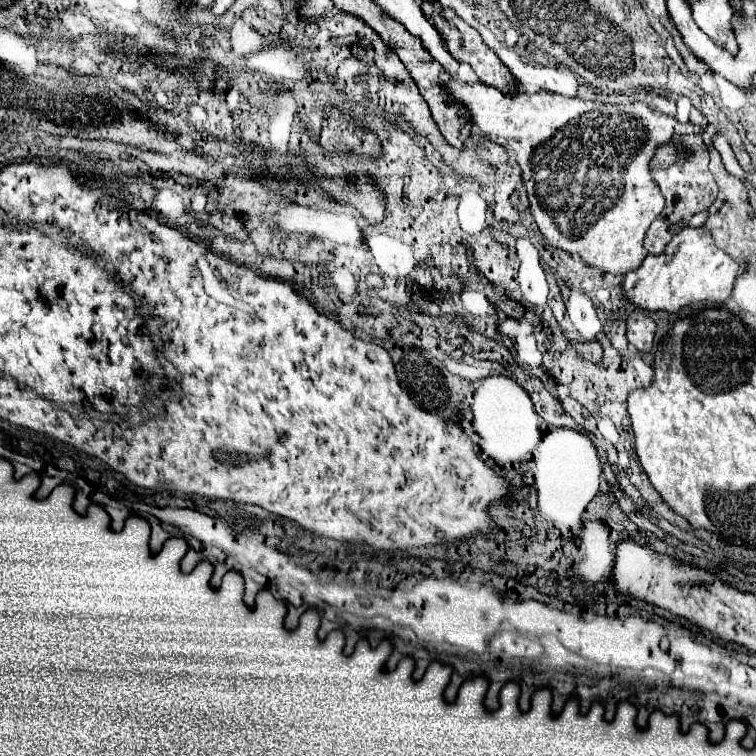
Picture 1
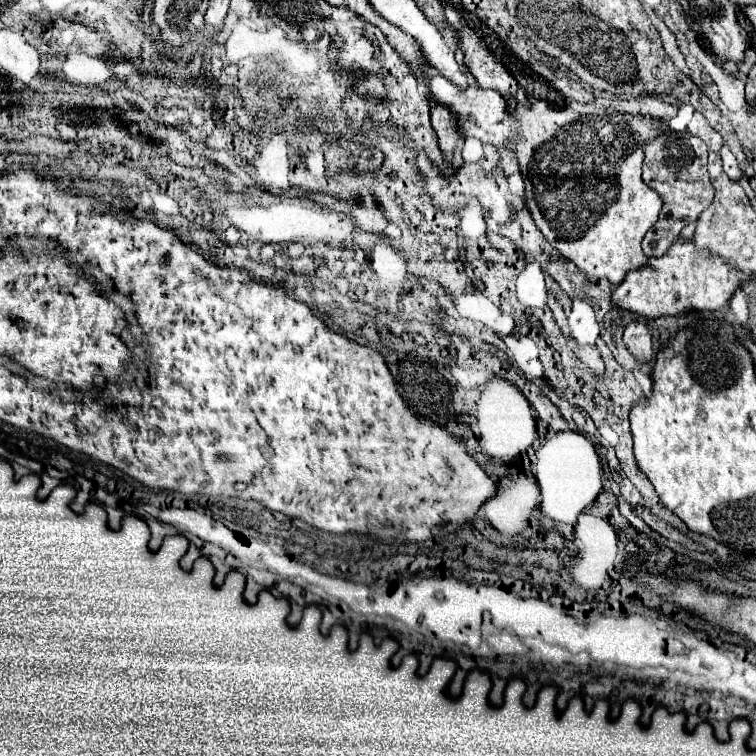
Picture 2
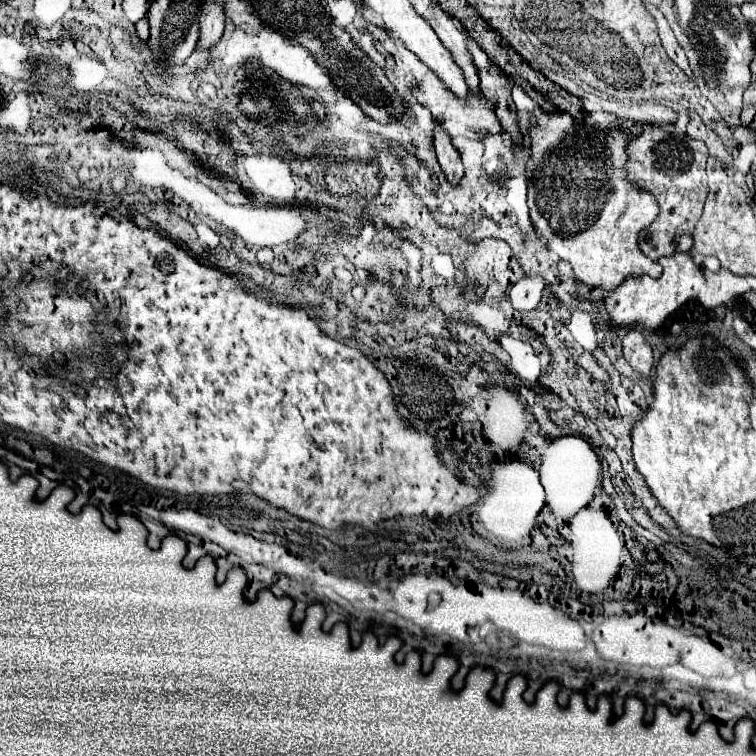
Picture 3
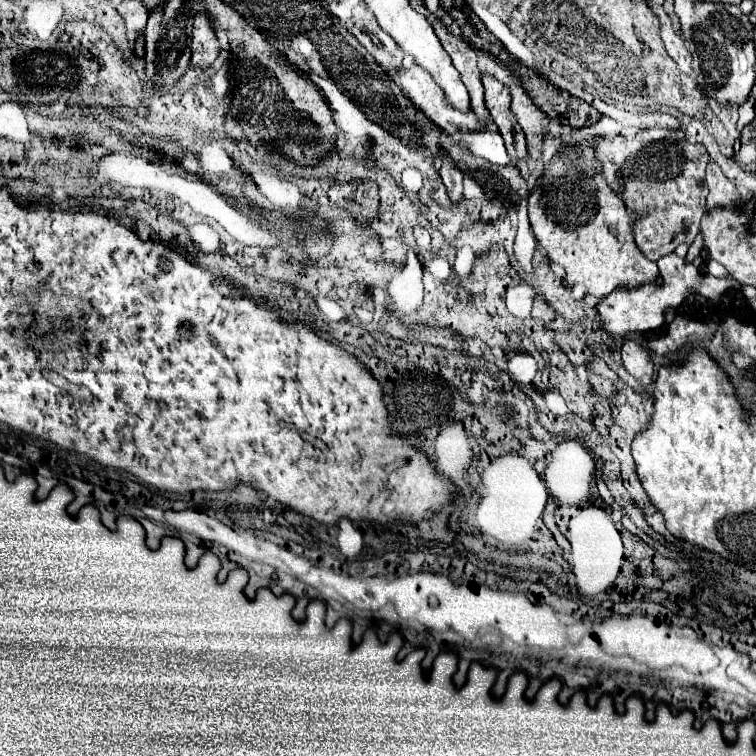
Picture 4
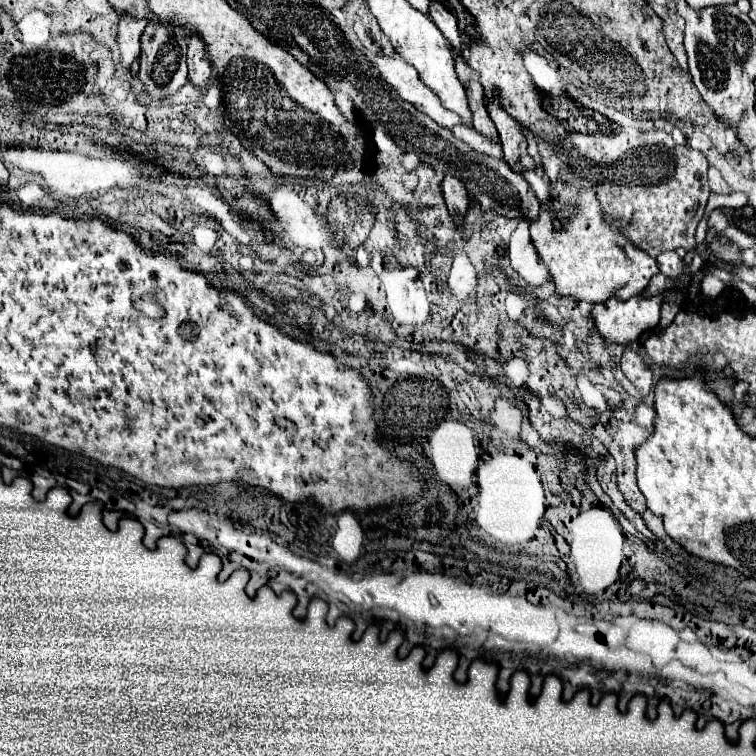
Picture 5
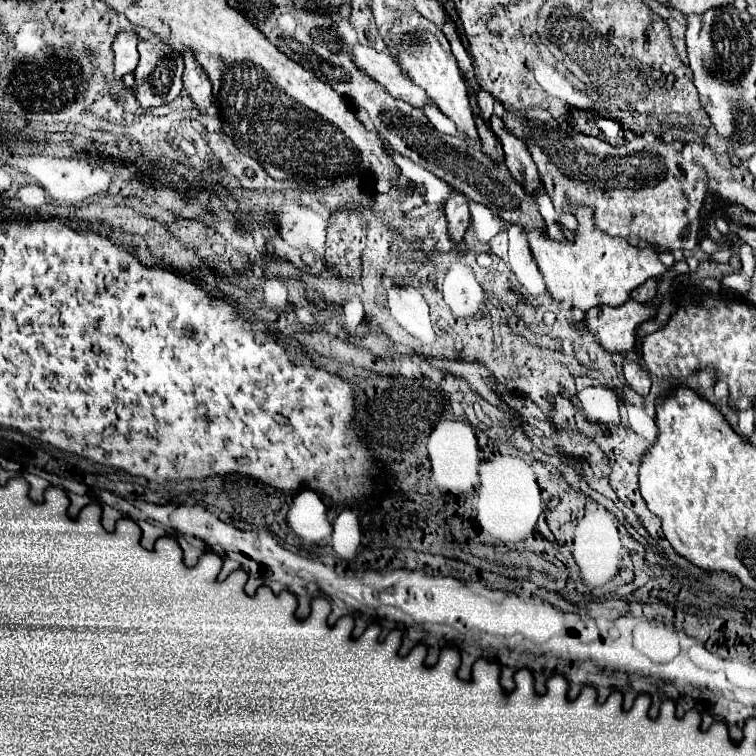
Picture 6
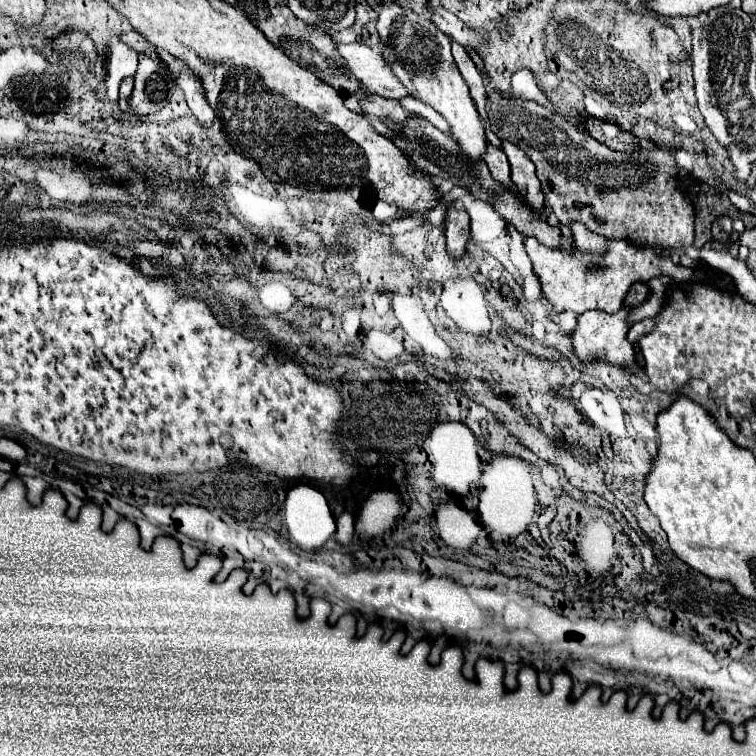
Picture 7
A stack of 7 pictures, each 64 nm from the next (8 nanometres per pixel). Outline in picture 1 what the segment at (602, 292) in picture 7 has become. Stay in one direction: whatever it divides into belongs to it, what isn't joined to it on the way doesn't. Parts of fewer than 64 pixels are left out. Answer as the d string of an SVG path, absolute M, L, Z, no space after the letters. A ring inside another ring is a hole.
M448 78L444 82L444 90L448 96L452 96L454 100L458 100L468 112L470 112L470 122L472 122L472 128L484 136L486 140L494 142L494 144L500 144L504 150L508 150L510 156L516 158L518 166L522 168L522 180L524 180L524 186L526 186L526 192L528 192L528 200L530 200L530 210L532 210L532 216L540 228L540 232L544 236L548 236L548 242L554 244L556 248L562 248L570 254L578 254L582 258L584 264L588 266L594 266L594 268L600 268L604 274L614 274L614 276L620 276L620 274L626 274L630 270L636 270L642 260L648 256L642 248L642 240L644 240L644 234L646 230L650 228L650 224L656 220L656 216L662 212L664 208L664 196L662 192L656 188L656 184L652 182L650 178L650 172L648 172L648 162L652 158L652 152L656 150L658 144L664 144L668 142L674 132L676 134L698 134L698 126L692 126L692 124L678 124L672 116L664 116L664 114L658 114L654 110L650 110L644 102L634 102L634 104L602 104L602 102L590 102L590 100L580 100L580 98L566 98L566 96L560 96L560 94L550 94L550 92L540 92L540 94L516 94L516 96L506 96L502 94L498 88L492 88L492 86L486 86L486 84L480 84L480 82L474 82L474 84L468 84L460 78Z

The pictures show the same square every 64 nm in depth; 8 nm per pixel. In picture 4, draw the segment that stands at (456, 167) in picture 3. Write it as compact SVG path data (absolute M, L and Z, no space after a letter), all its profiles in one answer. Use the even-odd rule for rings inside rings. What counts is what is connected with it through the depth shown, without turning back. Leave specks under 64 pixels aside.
M444 152L442 156L442 168L440 168L440 176L442 176L442 182L446 186L446 192L448 192L448 198L458 204L464 200L464 186L462 186L462 172L452 164L452 160L448 160L448 154Z

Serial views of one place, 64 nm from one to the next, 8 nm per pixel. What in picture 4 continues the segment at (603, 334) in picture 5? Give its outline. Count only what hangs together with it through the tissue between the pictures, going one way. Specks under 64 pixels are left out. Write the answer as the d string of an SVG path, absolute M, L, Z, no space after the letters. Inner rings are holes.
M666 254L658 260L660 278L664 280L662 286L656 286L654 282L646 284L644 288L636 288L636 292L612 292L612 296L606 296L598 302L598 314L602 318L604 330L614 338L632 338L632 334L642 334L648 330L656 330L664 324L664 310L670 306L678 306L690 292L700 292L709 300L718 300L726 290L738 288L736 280L728 278L714 278L710 274L702 276L692 262L686 258L672 254Z

